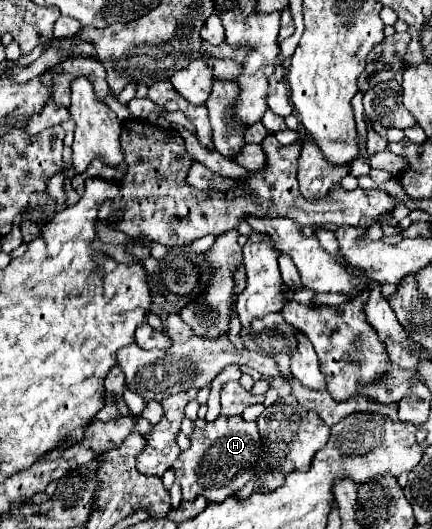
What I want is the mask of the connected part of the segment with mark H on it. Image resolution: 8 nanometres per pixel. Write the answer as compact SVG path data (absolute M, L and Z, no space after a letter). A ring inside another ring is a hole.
M219 415L213 423L207 423L205 429L193 431L191 447L179 455L179 459L173 463L173 469L185 499L205 495L207 501L225 501L237 489L243 489L255 479L255 475L261 471L259 463L263 463L263 459L265 449L257 433L257 423L247 423L241 415Z

